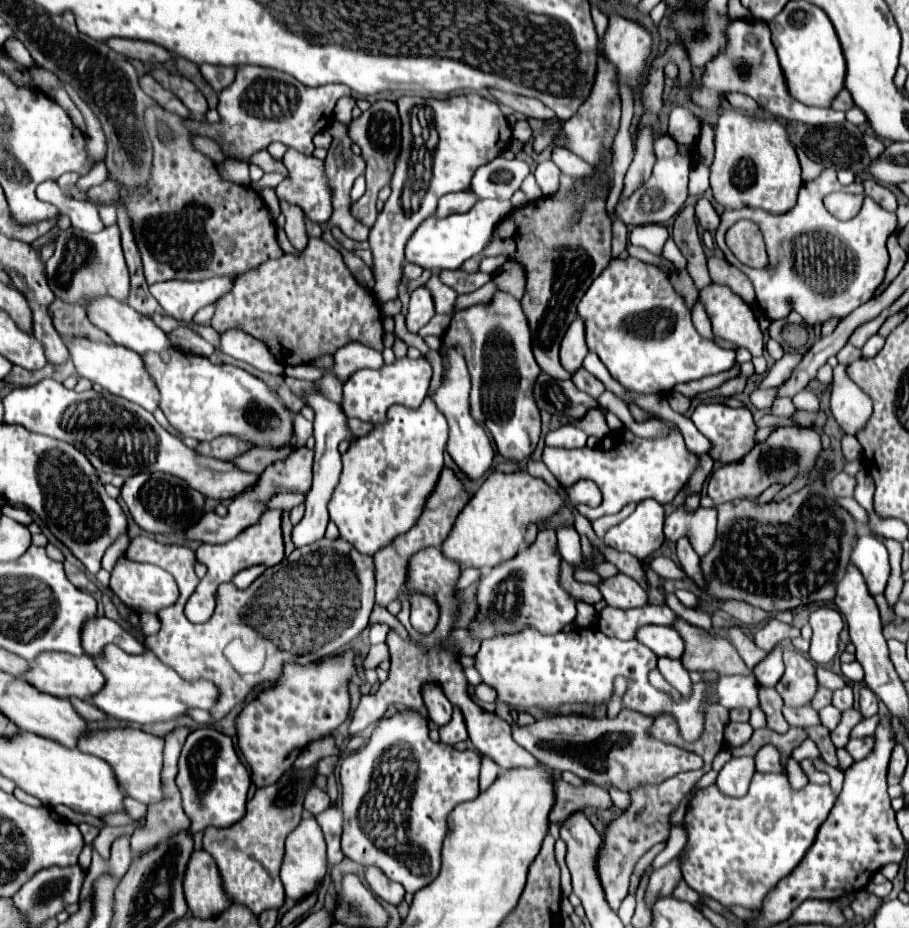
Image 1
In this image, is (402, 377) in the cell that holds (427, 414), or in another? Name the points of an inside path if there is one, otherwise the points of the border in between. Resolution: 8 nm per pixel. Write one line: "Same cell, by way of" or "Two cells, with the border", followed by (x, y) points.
Two cells, with the border (375, 426), (383, 425), (387, 421), (388, 409), (391, 409), (394, 405), (419, 409), (422, 406), (423, 400), (427, 398)

